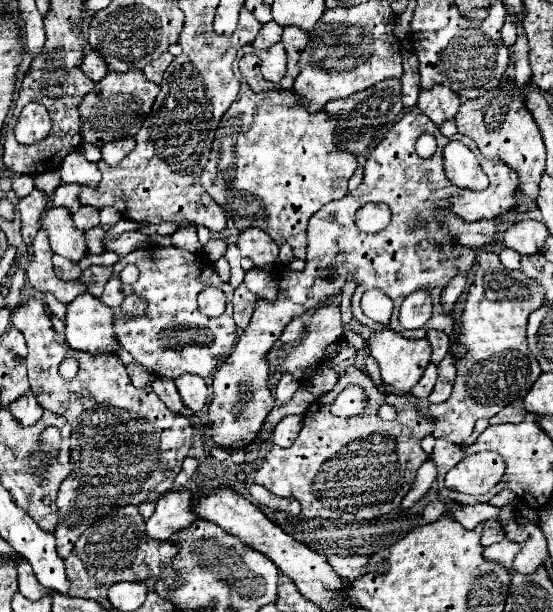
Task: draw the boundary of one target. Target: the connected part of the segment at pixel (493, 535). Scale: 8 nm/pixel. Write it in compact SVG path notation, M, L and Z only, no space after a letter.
M490 519L484 523L484 547L498 543L504 537L504 531L496 519Z

